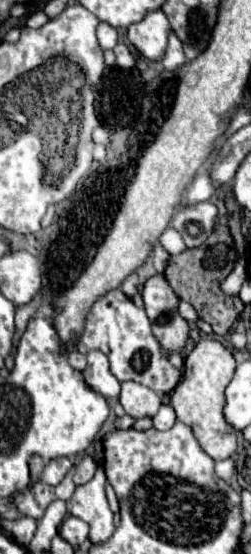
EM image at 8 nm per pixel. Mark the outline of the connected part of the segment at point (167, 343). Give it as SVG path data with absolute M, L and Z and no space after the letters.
M163 275L147 279L143 301L157 341L169 351L181 351L189 339L189 323L179 315L179 297Z

